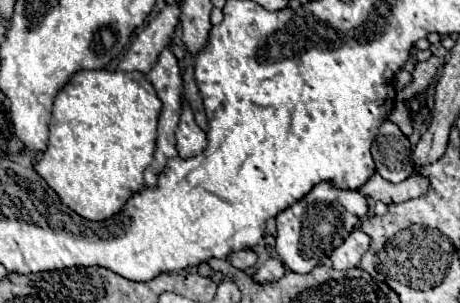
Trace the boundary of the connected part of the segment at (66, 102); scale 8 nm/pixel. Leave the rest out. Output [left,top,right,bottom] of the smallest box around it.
[33,71,161,221]

